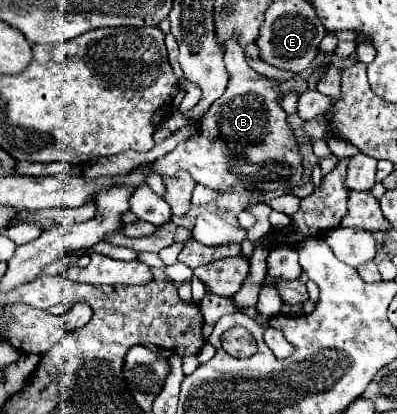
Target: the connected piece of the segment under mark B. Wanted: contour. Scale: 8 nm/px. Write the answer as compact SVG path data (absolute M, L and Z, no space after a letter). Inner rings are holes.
M234 39L228 41L228 47L224 51L224 63L230 75L228 87L224 95L216 99L210 111L202 117L200 131L190 139L182 141L174 151L152 161L148 169L160 175L162 179L172 177L178 171L188 171L196 183L210 187L214 191L232 191L234 187L240 187L240 185L246 185L250 189L262 189L262 191L288 191L302 185L302 173L304 173L302 153L300 153L300 145L296 141L294 129L288 123L288 113L280 107L280 95L282 95L280 83L264 75L258 75L252 67L248 67L244 53Z

